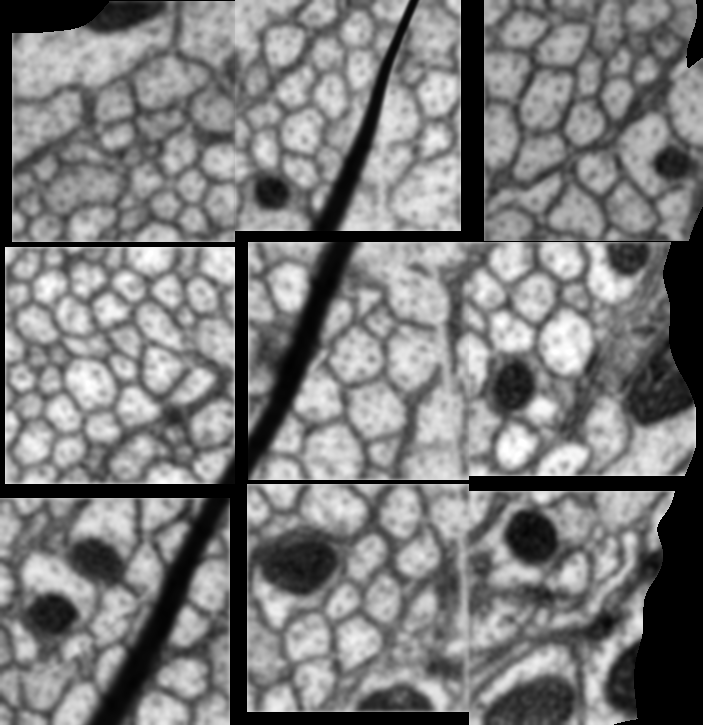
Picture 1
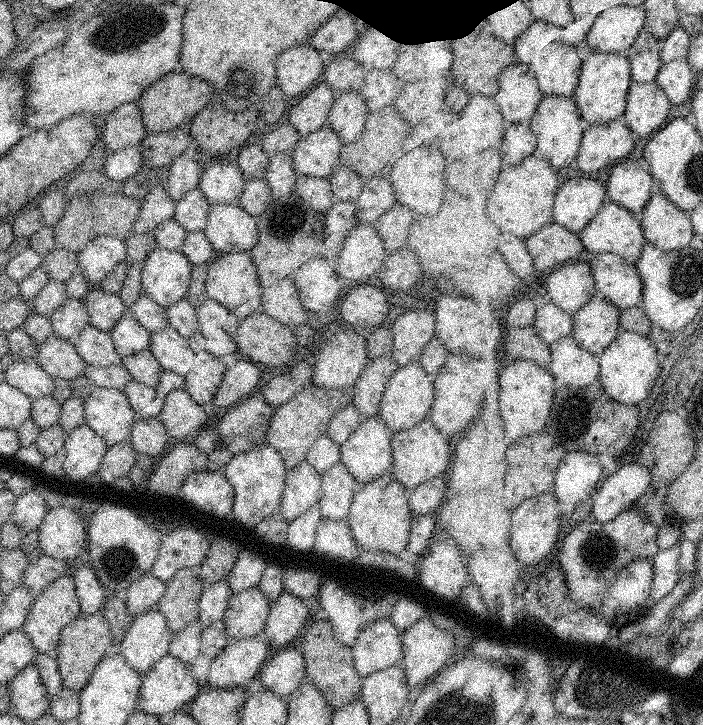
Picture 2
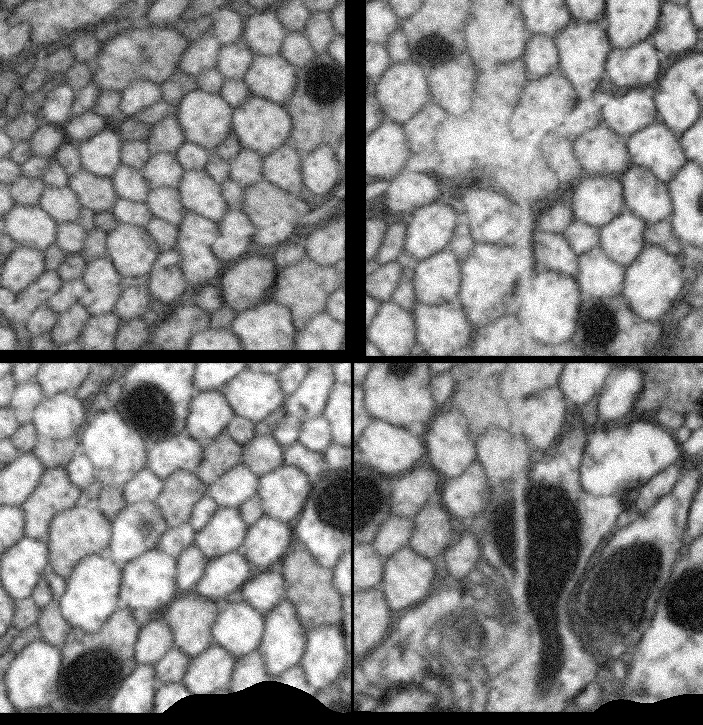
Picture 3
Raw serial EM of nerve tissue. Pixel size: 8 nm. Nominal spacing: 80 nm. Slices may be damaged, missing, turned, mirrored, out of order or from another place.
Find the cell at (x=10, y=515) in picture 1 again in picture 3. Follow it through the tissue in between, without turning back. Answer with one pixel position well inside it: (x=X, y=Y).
(x=69, y=367)

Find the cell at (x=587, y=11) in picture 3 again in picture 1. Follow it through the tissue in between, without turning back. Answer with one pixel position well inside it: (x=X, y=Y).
(x=507, y=73)

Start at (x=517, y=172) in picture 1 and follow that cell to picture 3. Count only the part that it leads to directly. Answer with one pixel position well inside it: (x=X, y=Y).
(x=639, y=67)

